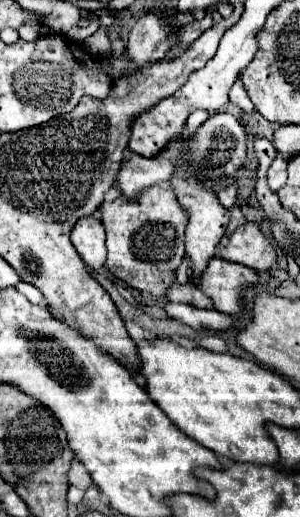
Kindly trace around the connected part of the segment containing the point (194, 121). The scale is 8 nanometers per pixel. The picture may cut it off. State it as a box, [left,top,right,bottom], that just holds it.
[186,109,210,133]

